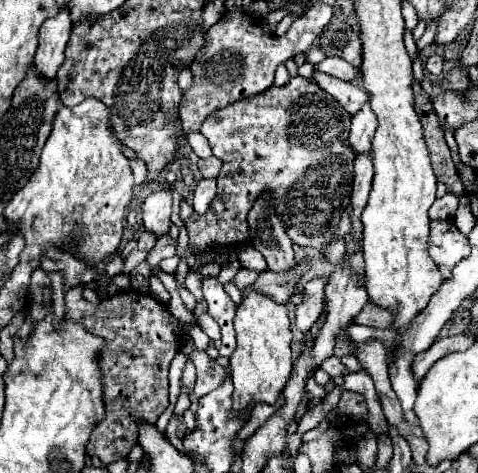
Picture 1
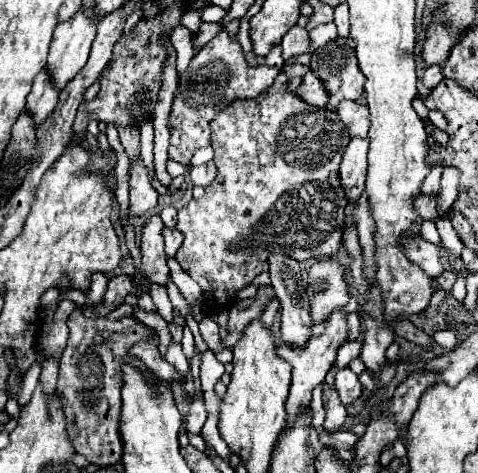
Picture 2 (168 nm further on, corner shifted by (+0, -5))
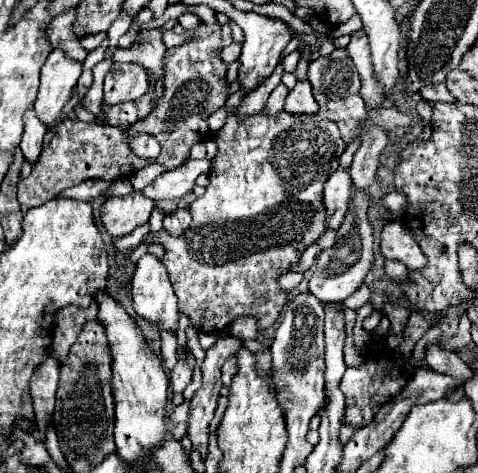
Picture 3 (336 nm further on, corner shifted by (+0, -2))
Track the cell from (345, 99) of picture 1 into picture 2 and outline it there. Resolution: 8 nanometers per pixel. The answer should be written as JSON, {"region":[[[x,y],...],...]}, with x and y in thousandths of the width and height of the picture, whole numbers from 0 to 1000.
{"region":[[[718,211],[709,220],[709,249],[726,266],[730,288],[768,292],[768,275],[772,275],[772,233],[768,233],[768,224],[759,224],[751,216]]]}

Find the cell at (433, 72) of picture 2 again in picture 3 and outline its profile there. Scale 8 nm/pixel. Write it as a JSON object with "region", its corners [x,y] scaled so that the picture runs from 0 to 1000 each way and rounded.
{"region":[[[897,175],[897,184],[889,180],[881,188],[881,205],[885,209],[897,209],[897,214],[952,214],[944,205],[944,197],[935,192],[931,175]]]}

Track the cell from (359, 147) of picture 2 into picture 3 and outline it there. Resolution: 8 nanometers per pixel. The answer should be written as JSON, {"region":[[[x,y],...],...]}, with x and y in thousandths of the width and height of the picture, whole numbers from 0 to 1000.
{"region":[[[709,353],[680,387],[680,438],[688,442],[688,484],[705,484],[726,455],[738,416],[734,357]]]}

